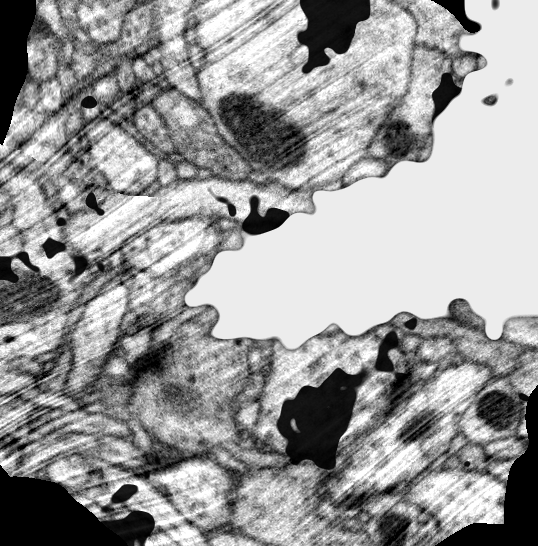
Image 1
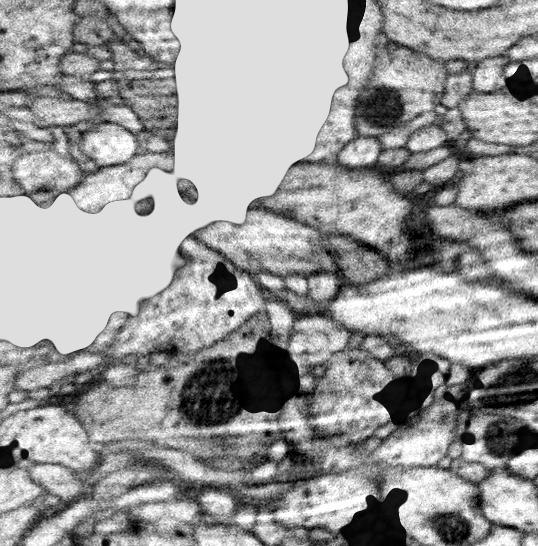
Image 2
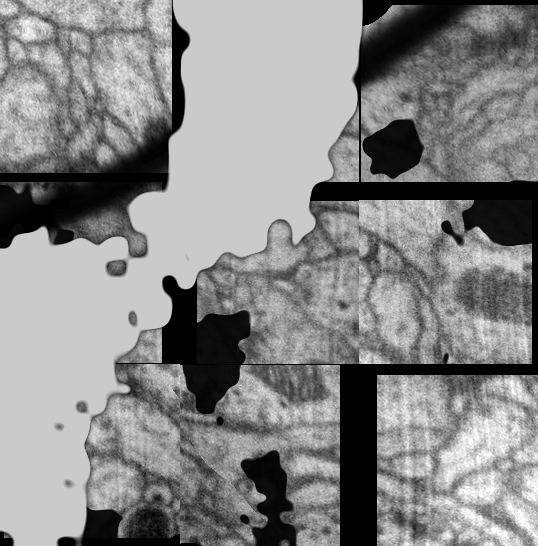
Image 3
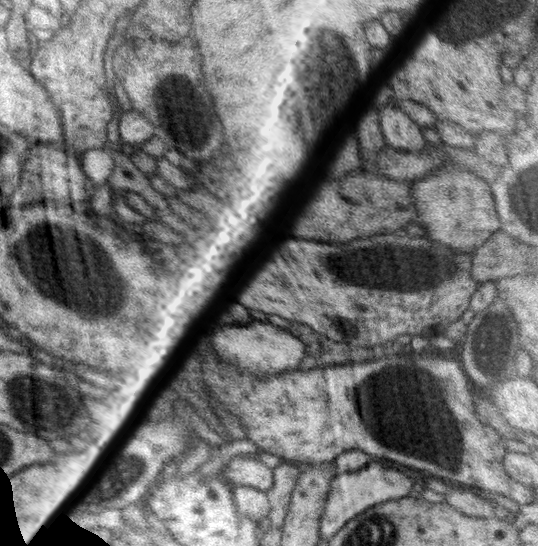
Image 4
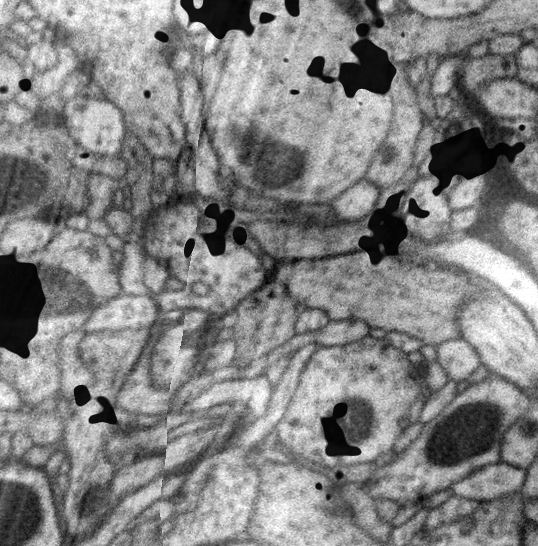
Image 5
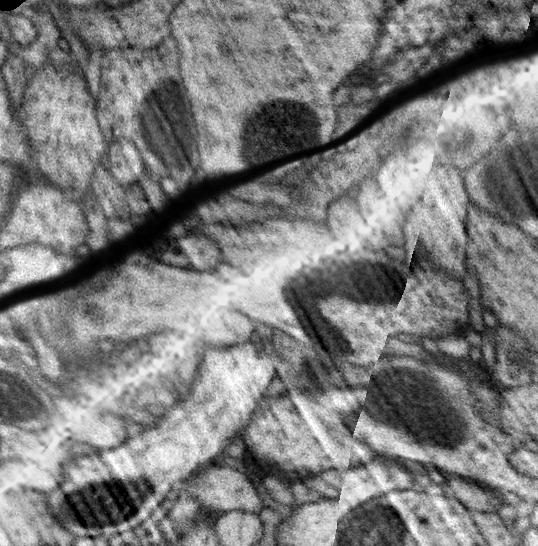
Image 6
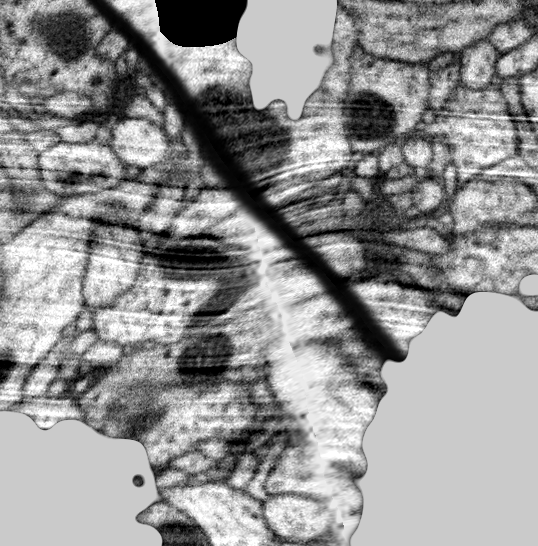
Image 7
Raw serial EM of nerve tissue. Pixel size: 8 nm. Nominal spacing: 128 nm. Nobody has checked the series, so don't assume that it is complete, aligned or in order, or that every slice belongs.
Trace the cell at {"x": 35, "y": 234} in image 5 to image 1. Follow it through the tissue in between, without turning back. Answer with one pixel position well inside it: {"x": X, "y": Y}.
{"x": 1, "y": 246}

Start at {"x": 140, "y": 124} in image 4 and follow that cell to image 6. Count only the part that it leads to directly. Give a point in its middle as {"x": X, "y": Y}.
{"x": 124, "y": 162}

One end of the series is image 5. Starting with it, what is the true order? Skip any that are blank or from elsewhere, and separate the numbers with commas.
5, 1, 3, 2, 7, 6, 4

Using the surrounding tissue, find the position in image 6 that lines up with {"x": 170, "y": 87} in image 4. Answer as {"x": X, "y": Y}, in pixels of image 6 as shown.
{"x": 159, "y": 90}

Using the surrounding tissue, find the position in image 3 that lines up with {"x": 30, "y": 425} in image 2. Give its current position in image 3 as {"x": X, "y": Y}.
{"x": 514, "y": 408}

